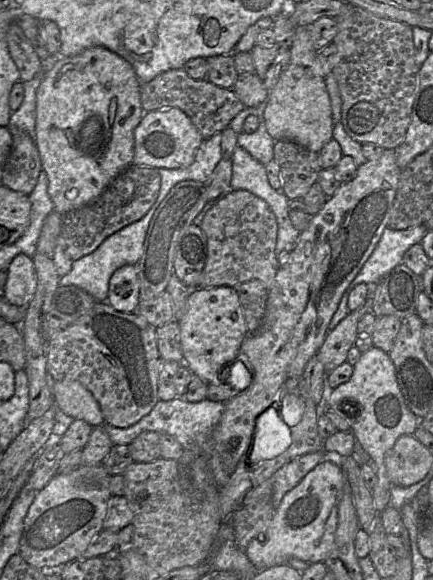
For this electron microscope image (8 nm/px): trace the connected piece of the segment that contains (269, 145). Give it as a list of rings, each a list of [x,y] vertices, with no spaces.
[[[267,99],[256,107],[253,115],[259,119],[259,126],[255,132],[250,134],[240,133],[237,136],[237,144],[246,150],[253,158],[262,163],[268,164],[274,158],[275,140],[269,135],[265,120],[264,110],[267,105]]]

